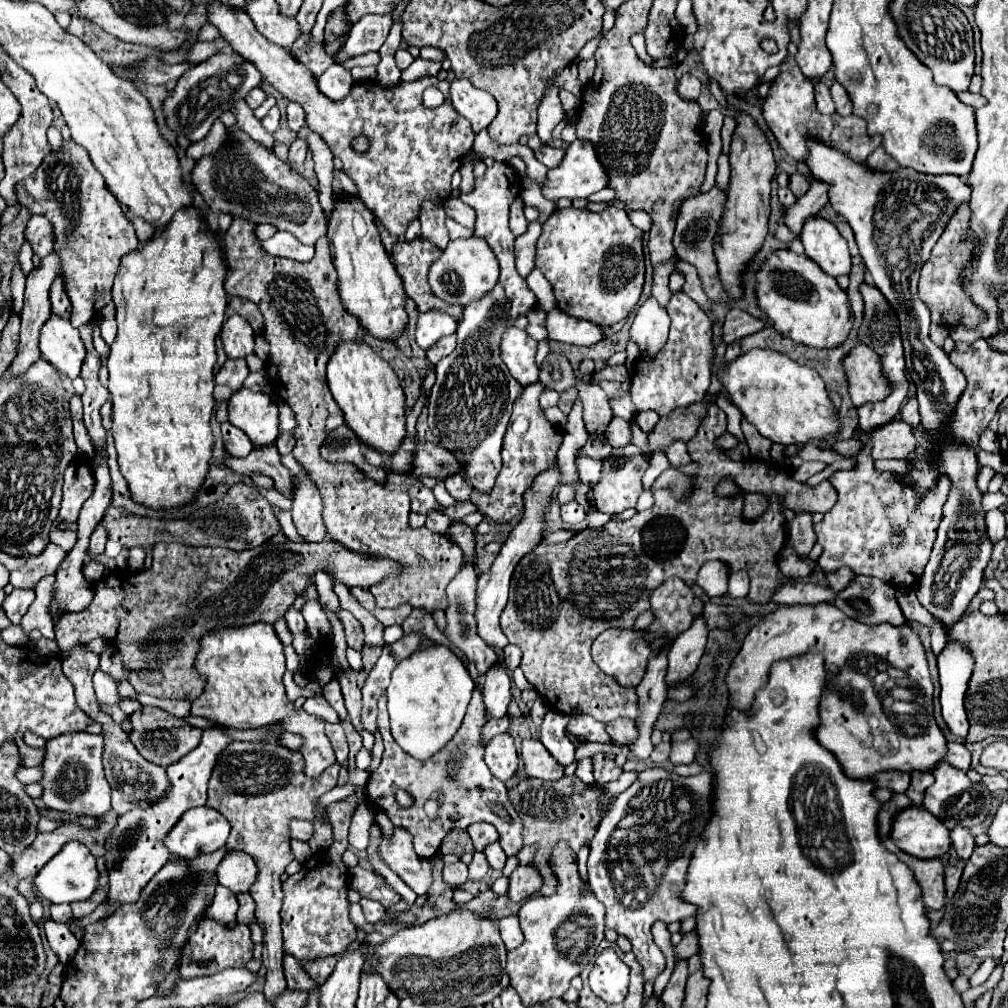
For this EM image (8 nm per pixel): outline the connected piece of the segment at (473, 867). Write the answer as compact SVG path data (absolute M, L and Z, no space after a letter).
M474 853L472 861L470 861L470 865L468 865L470 879L472 879L472 881L476 881L476 879L482 879L482 877L488 873L488 869L490 869L490 865L488 865L488 861L486 861L484 853Z

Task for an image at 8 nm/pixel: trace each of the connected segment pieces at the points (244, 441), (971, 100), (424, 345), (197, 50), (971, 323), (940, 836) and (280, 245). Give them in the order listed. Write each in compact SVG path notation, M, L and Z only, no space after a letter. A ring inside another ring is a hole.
M222 423L222 439L224 439L224 447L232 457L246 457L254 445L248 441L246 433L242 433L240 429L236 429L230 423Z
M964 91L964 93L958 93L958 99L966 105L972 105L974 109L986 105L986 99L980 95L980 93L970 93L970 91Z
M430 311L430 313L420 313L418 325L416 325L416 343L420 349L428 351L438 339L452 335L456 331L458 323L446 313Z
M216 39L214 43L210 43L210 41L208 41L208 43L196 41L196 43L188 49L186 61L188 61L188 63L200 63L200 61L208 59L212 53L222 51L222 49L226 49L226 41L222 41L222 39Z
M960 205L958 211L954 213L954 217L950 219L946 231L938 239L936 247L932 249L932 255L924 263L922 273L920 273L918 297L930 309L934 325L946 325L946 327L952 325L952 327L974 329L976 325L980 325L984 321L986 311L982 313L982 309L972 301L972 297L966 293L964 279L962 279L962 269L966 269L970 265L970 257L974 257L976 243L978 243L976 235L970 229L970 207L968 205ZM950 311L954 311L958 315L958 319L954 323L952 323L952 317L948 317Z
M910 805L894 815L890 839L898 849L918 859L942 857L952 845L950 831L942 821L918 805Z
M278 231L274 237L262 241L262 247L270 253L270 255L278 255L278 257L290 257L296 261L310 261L314 257L314 247L302 245L292 233L288 231Z

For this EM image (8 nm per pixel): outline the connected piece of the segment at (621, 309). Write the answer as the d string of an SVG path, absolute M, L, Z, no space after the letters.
M620 207L602 213L588 209L556 209L544 223L538 239L536 267L552 283L558 307L596 325L612 325L632 311L644 285L642 231L632 225Z

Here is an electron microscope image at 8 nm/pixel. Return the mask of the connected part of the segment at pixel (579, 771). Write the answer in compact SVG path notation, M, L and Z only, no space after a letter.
M584 757L578 761L576 765L576 775L584 781L584 783L594 783L594 773L592 773L592 757Z

